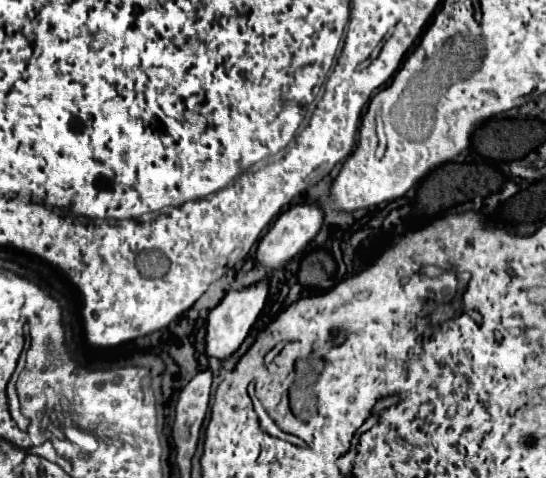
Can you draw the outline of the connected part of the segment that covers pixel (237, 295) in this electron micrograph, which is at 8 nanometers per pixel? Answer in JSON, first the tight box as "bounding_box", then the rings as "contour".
{"bounding_box":[206,282,268,358],"contour":[[[256,282],[252,286],[244,286],[238,290],[230,290],[222,302],[208,314],[208,332],[206,332],[206,354],[212,358],[228,358],[238,350],[256,322],[258,314],[264,308],[268,296],[268,282]]]}

